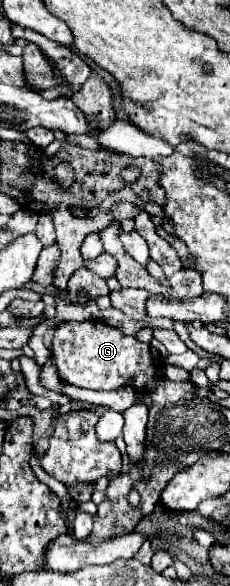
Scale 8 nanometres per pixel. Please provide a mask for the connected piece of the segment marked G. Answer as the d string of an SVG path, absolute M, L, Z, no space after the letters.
M104 321L58 325L54 331L52 351L60 379L82 389L94 391L120 389L128 379L132 379L134 389L150 391L154 383L162 379L160 367L152 363L148 343L140 343L136 337L128 337L120 329L114 329Z

